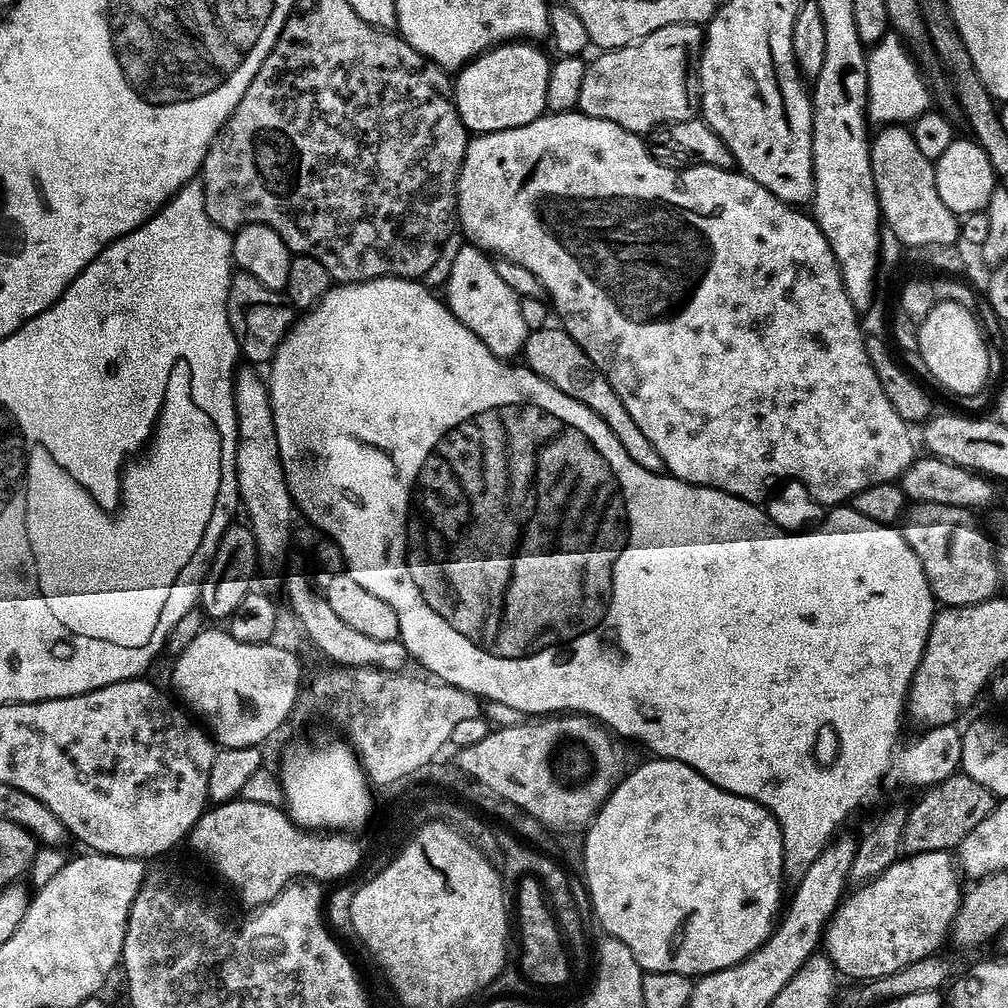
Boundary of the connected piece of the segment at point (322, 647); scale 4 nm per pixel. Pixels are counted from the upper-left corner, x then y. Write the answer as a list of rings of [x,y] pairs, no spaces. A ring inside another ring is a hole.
[[[292,568],[288,573],[284,576],[284,596],[288,599],[288,604],[292,607],[292,612],[296,615],[296,620],[300,623],[300,628],[302,631],[308,635],[308,640],[313,644],[314,647],[317,648],[318,651],[321,652],[322,655],[328,659],[328,662],[331,662],[333,665],[339,666],[341,668],[377,668],[378,670],[386,670],[387,672],[399,672],[405,666],[404,663],[409,663],[410,657],[408,651],[406,650],[406,646],[398,639],[391,640],[390,642],[378,642],[378,638],[369,638],[366,634],[362,634],[358,630],[354,630],[350,626],[346,626],[346,622],[342,622],[342,618],[338,618],[338,614],[334,614],[334,610],[330,610],[330,602],[323,595],[316,596],[315,592],[312,590],[311,586],[308,585],[308,576],[303,572],[300,568]]]

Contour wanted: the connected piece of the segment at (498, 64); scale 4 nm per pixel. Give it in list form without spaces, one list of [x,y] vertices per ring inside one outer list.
[[[505,42],[480,53],[474,60],[468,61],[454,76],[454,99],[456,112],[460,121],[469,133],[497,132],[507,128],[517,128],[523,124],[534,122],[545,115],[547,104],[547,84],[553,65],[548,56],[540,48],[535,48],[532,42]]]

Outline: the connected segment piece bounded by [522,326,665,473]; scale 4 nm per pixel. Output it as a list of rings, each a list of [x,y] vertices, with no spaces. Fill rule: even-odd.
[[[545,326],[529,331],[524,351],[523,363],[535,376],[540,376],[548,384],[552,384],[558,390],[562,390],[570,398],[582,402],[591,412],[598,414],[610,426],[614,438],[626,450],[626,454],[638,466],[642,466],[651,472],[663,473],[665,471],[664,459],[658,450],[654,450],[654,442],[638,430],[638,422],[630,418],[626,406],[618,398],[618,394],[610,386],[610,382],[604,377],[603,372],[592,363],[592,359],[580,349],[578,342],[563,327]]]

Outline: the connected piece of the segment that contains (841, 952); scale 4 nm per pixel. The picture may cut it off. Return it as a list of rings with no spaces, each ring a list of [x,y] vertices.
[[[947,851],[939,852],[913,852],[905,855],[903,858],[897,858],[890,867],[885,869],[879,876],[865,883],[863,886],[857,887],[857,892],[845,895],[841,905],[836,909],[835,916],[828,921],[826,931],[822,937],[822,948],[827,959],[831,960],[837,973],[848,976],[853,976],[856,982],[867,982],[878,979],[880,976],[894,974],[900,968],[904,968],[907,964],[914,963],[924,956],[931,956],[937,951],[936,948],[944,940],[944,935],[949,935],[950,929],[953,927],[956,912],[960,909],[962,899],[962,887],[960,888],[960,880],[962,881],[961,873],[958,871],[957,865],[954,863],[953,857]]]

